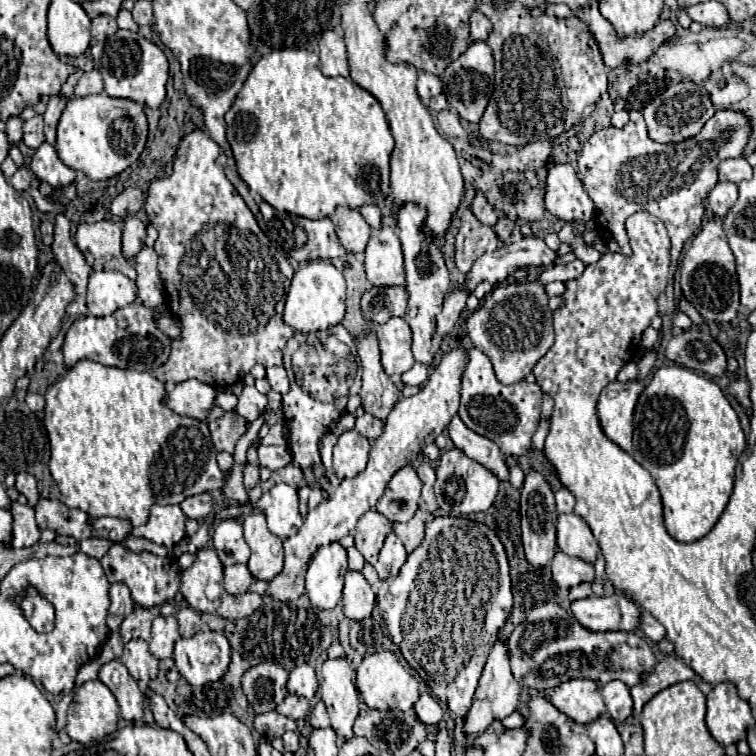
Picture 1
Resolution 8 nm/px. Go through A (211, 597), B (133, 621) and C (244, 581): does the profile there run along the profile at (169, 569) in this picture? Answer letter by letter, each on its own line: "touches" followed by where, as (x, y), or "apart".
A: touches (180, 580)
B: touches (144, 607)
C: apart

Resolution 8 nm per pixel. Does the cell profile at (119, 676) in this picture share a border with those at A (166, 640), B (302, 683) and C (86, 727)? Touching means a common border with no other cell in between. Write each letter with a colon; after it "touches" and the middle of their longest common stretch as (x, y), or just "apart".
A: apart
B: apart
C: touches (112, 693)

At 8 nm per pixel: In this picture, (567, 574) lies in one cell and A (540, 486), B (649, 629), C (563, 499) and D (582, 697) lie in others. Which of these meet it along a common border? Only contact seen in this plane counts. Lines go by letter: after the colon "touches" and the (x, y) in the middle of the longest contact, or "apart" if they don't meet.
A: touches (552, 557)
B: apart
C: apart
D: apart

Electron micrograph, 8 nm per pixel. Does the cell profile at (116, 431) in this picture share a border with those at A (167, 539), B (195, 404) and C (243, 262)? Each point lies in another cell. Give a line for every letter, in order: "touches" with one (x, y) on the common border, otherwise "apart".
A: touches (149, 512)
B: touches (178, 413)
C: touches (159, 380)

